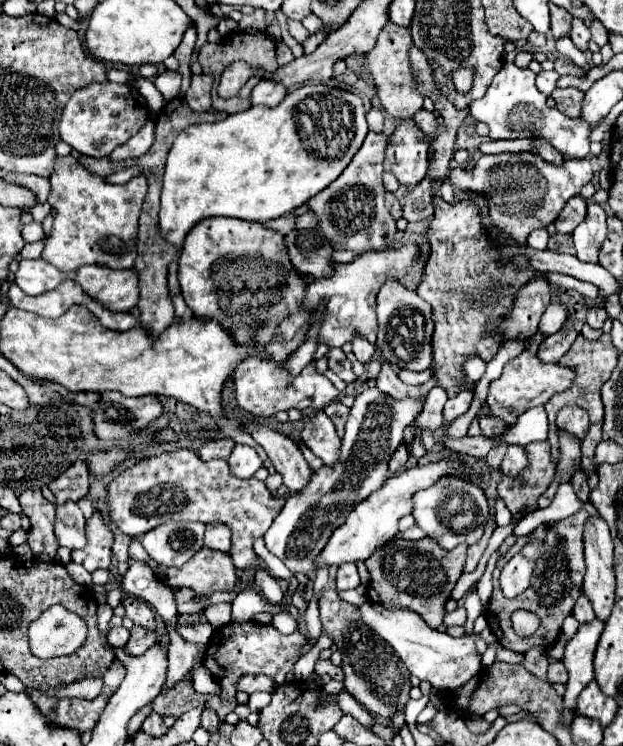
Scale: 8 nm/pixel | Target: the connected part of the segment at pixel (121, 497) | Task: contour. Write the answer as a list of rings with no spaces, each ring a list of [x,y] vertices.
[[[176,449],[172,453],[162,453],[156,457],[144,457],[134,467],[122,471],[114,481],[108,483],[110,519],[120,527],[122,533],[130,537],[142,537],[146,531],[166,521],[222,521],[232,529],[230,557],[238,569],[250,569],[250,567],[260,569],[264,565],[264,561],[256,557],[252,549],[252,541],[256,537],[262,537],[268,531],[268,527],[272,525],[272,519],[278,515],[282,507],[284,507],[284,499],[272,497],[262,481],[254,477],[238,479],[236,475],[232,475],[228,461],[222,461],[222,459],[202,461],[192,449]]]

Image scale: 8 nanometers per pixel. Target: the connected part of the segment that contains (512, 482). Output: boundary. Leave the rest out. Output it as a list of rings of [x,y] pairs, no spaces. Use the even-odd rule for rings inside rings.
[[[548,441],[526,445],[526,455],[528,467],[520,473],[520,477],[513,479],[502,475],[498,483],[498,493],[504,497],[514,517],[518,517],[522,509],[538,509],[536,501],[542,495],[542,491],[548,489],[556,473],[556,467],[550,461]],[[520,478],[525,479],[523,484]]]

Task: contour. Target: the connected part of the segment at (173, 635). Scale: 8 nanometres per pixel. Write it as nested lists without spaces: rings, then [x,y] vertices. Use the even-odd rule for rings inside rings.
[[[166,621],[166,629],[170,637],[170,647],[168,647],[168,679],[166,679],[164,689],[170,689],[180,681],[180,677],[184,677],[184,673],[192,669],[196,653],[198,653],[198,645],[184,641],[178,635],[176,627],[168,621]]]

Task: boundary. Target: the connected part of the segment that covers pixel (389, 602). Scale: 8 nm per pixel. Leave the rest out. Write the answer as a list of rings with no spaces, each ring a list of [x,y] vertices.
[[[424,537],[420,541],[396,539],[378,547],[364,563],[370,571],[368,599],[372,603],[380,603],[388,609],[404,609],[418,613],[432,629],[440,627],[444,617],[444,603],[450,597],[458,577],[462,575],[462,567],[466,561],[468,545],[462,543],[452,551],[442,549],[434,539]]]

